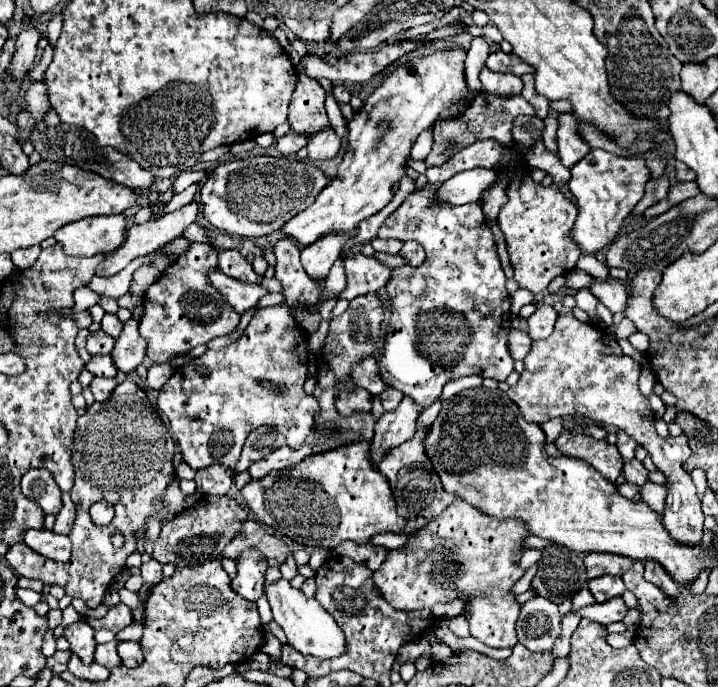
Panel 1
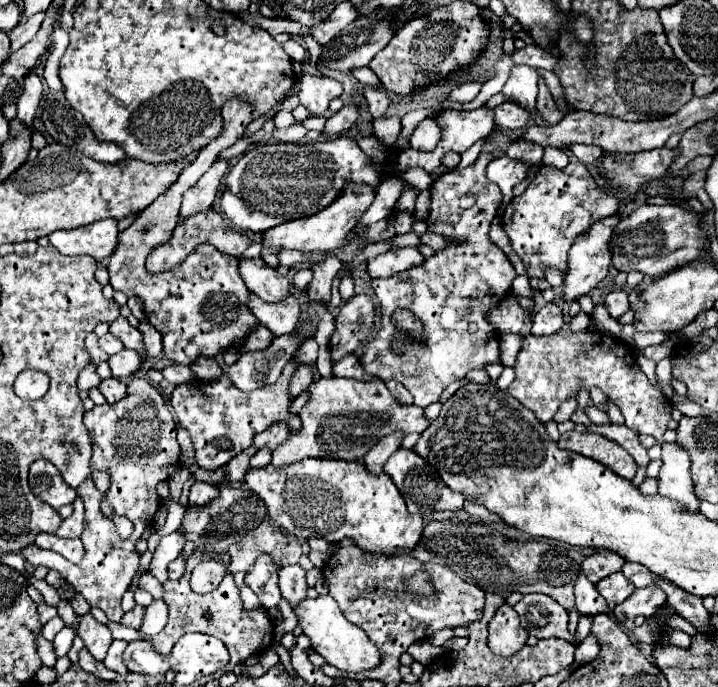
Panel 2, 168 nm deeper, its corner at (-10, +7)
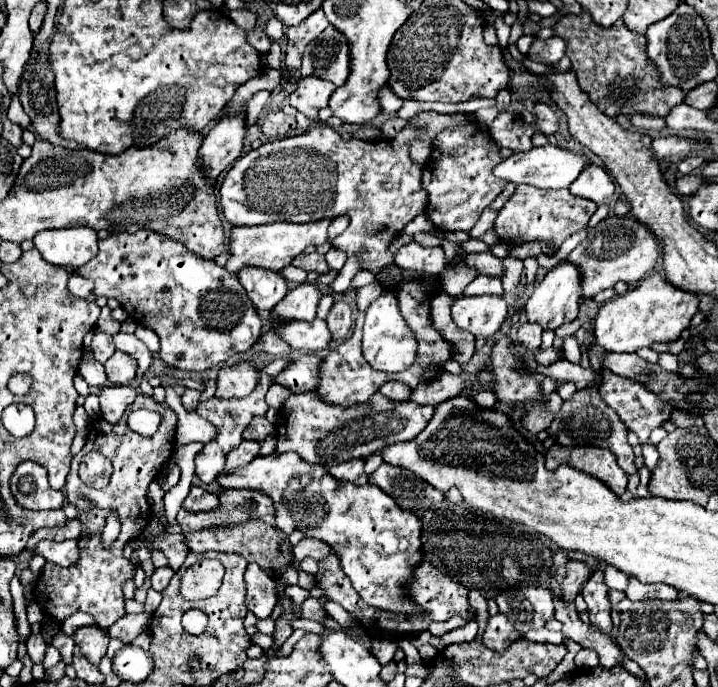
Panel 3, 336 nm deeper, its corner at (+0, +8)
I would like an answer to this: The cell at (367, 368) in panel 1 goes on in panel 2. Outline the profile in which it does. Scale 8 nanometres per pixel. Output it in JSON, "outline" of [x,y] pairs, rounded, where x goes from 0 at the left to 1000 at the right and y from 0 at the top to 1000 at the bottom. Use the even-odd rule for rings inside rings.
{"outline":[[[486,515],[478,518],[478,524],[469,524],[461,536],[461,544],[467,550],[494,550],[494,553],[517,553],[517,547],[511,547],[497,524],[497,515]]]}

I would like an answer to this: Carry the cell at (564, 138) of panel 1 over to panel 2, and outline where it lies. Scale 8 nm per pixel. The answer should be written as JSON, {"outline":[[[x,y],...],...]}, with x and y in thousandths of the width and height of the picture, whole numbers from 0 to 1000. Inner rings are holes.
{"outline":[[[801,210],[795,213],[795,221],[806,230],[806,236],[818,239],[818,242],[831,242],[837,227],[840,227],[840,218],[837,215],[829,215],[829,213],[812,213],[812,210]]]}

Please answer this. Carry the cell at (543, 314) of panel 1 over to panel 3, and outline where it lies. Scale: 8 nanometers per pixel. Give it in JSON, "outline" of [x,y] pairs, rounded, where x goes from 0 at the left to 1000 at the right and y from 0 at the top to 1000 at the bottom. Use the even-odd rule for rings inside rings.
{"outline":[[[726,470],[723,479],[720,479],[720,496],[723,502],[728,502],[734,511],[748,511],[751,502],[753,502],[753,473],[751,470]]]}

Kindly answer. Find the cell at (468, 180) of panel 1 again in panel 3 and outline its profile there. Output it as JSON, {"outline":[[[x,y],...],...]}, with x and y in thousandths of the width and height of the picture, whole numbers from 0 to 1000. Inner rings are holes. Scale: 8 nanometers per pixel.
{"outline":[[[759,211],[759,214],[745,214],[737,223],[717,223],[717,226],[701,231],[687,246],[687,255],[701,263],[734,266],[734,269],[745,269],[751,275],[781,275],[781,272],[792,272],[798,266],[798,261],[804,261],[804,255],[809,252],[815,237],[820,237],[820,231],[812,226],[804,226],[801,220],[781,217],[773,211]]]}

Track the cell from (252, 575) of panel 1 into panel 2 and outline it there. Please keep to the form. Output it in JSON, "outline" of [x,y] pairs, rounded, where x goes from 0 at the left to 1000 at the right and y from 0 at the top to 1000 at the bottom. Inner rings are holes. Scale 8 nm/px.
{"outline":[[[369,806],[358,812],[355,827],[341,838],[341,853],[347,853],[361,868],[361,873],[372,888],[386,885],[391,873],[389,853],[386,853],[386,830],[389,827]]]}

